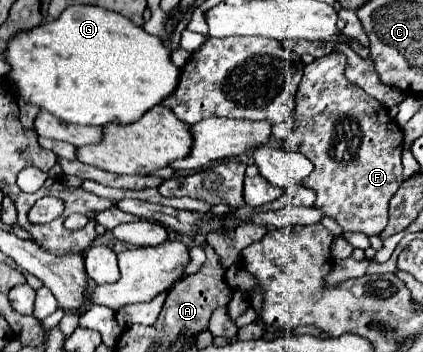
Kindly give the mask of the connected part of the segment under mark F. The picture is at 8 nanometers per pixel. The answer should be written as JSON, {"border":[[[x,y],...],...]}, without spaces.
{"border":[[[338,52],[304,66],[286,148],[304,154],[314,164],[302,186],[316,192],[316,208],[334,218],[344,230],[358,230],[372,236],[386,228],[388,202],[404,182],[404,134],[384,104],[346,80],[344,68],[346,56]]]}

